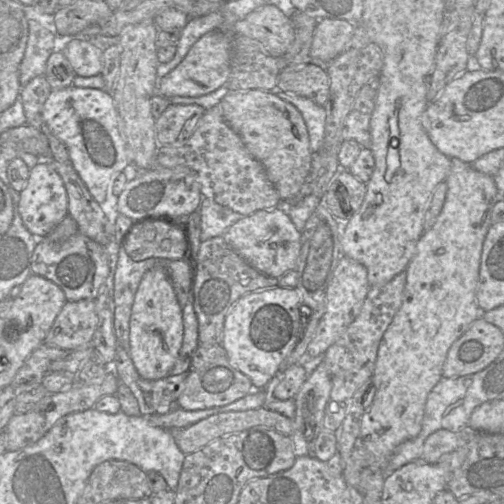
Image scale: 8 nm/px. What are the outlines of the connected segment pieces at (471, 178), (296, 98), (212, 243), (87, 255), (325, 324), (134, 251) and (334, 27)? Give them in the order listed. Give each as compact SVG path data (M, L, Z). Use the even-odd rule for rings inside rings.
M459 159L450 160L451 169L445 180L447 193L444 205L433 227L419 239L416 253L405 270L406 284L402 304L378 348L372 375L375 396L361 418L363 445L385 473L395 449L421 431L428 394L442 378L442 368L450 346L476 320L482 318L482 310L476 302L481 253L484 239L492 225L491 211L499 196L493 177L476 171L471 164Z
M280 90L271 92L298 109L308 130L311 152L317 152L324 138L326 123L326 110L324 106L320 106L306 97L292 93L282 92Z
M210 238L201 242L195 255L192 277L193 307L198 321L198 341L203 347L221 345L225 316L243 295L278 286L278 279L268 277L249 265L224 239Z
M78 232L59 247L52 247L46 237L39 239L31 257L31 270L58 285L67 301L95 299L108 275L109 260L103 245Z
M342 256L327 287L325 313L307 347L306 357L313 358L324 354L340 338L360 313L369 288L366 268L361 263L347 256Z
M163 219L141 221L133 223L122 241L122 247L134 261L144 261L149 258L160 260L184 260L182 251L184 244L178 244L177 234L182 234L182 229Z
M318 20L309 52L311 60L320 60L327 64L336 58L351 39L353 31L354 26L346 20Z

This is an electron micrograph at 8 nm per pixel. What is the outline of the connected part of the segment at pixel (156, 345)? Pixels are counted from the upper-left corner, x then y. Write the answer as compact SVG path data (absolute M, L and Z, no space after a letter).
M156 266L142 277L136 291L130 316L130 358L138 374L146 380L170 375L183 341L182 308L166 270Z

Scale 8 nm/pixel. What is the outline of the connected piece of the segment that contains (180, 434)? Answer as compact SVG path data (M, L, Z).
M259 407L254 410L213 415L189 427L173 429L171 434L179 449L188 455L221 437L258 426L273 429L286 436L293 432L292 419Z

